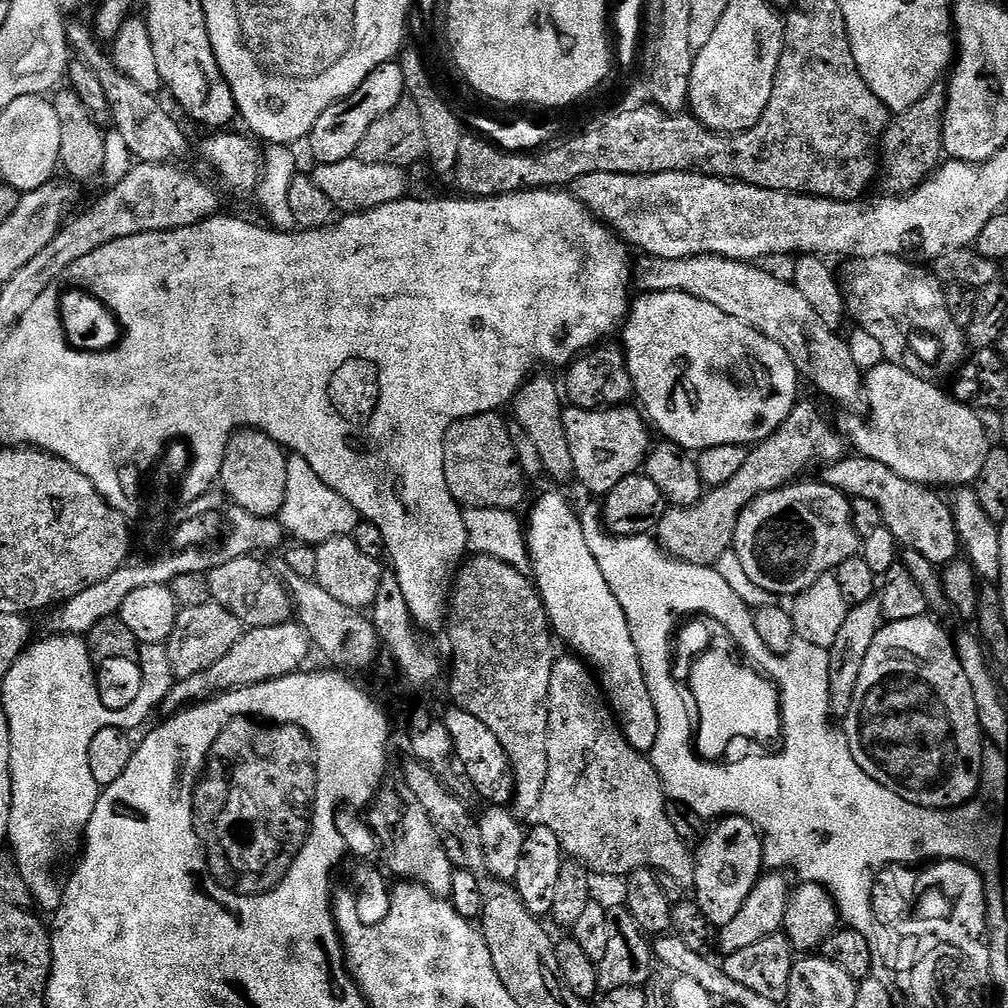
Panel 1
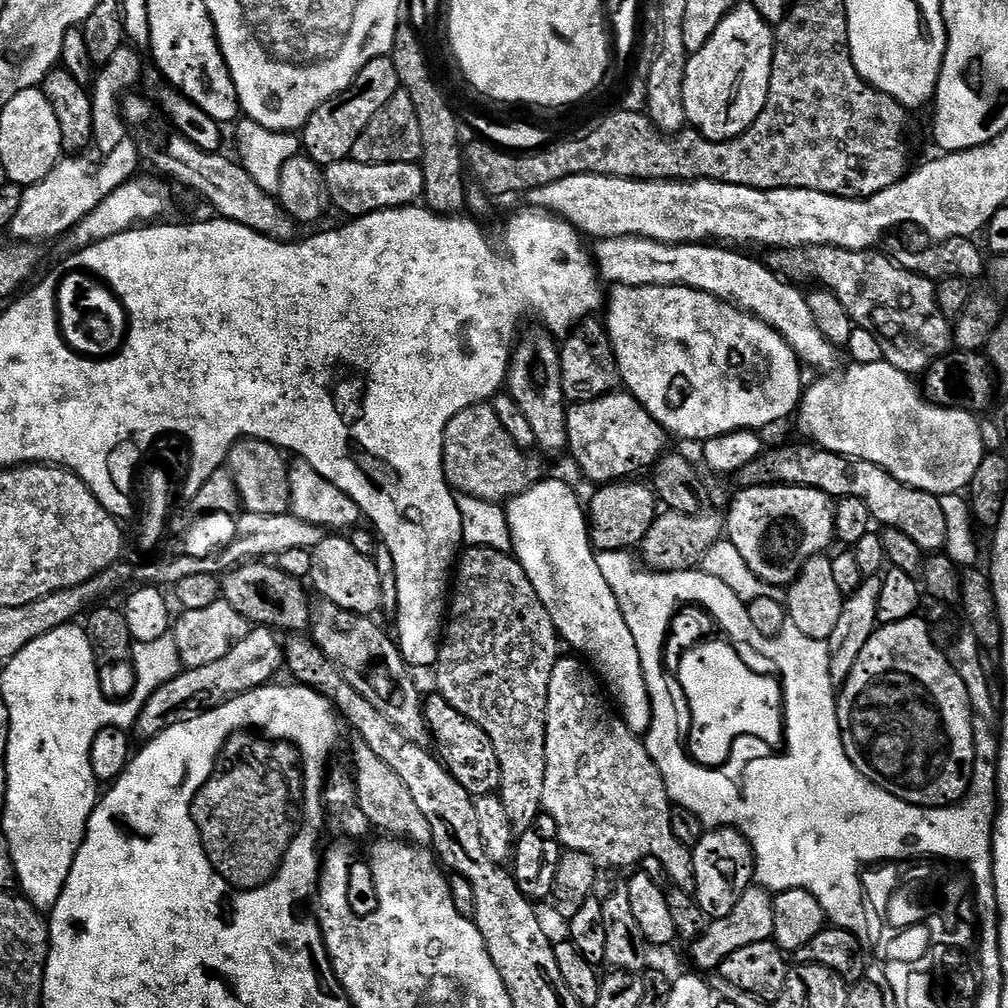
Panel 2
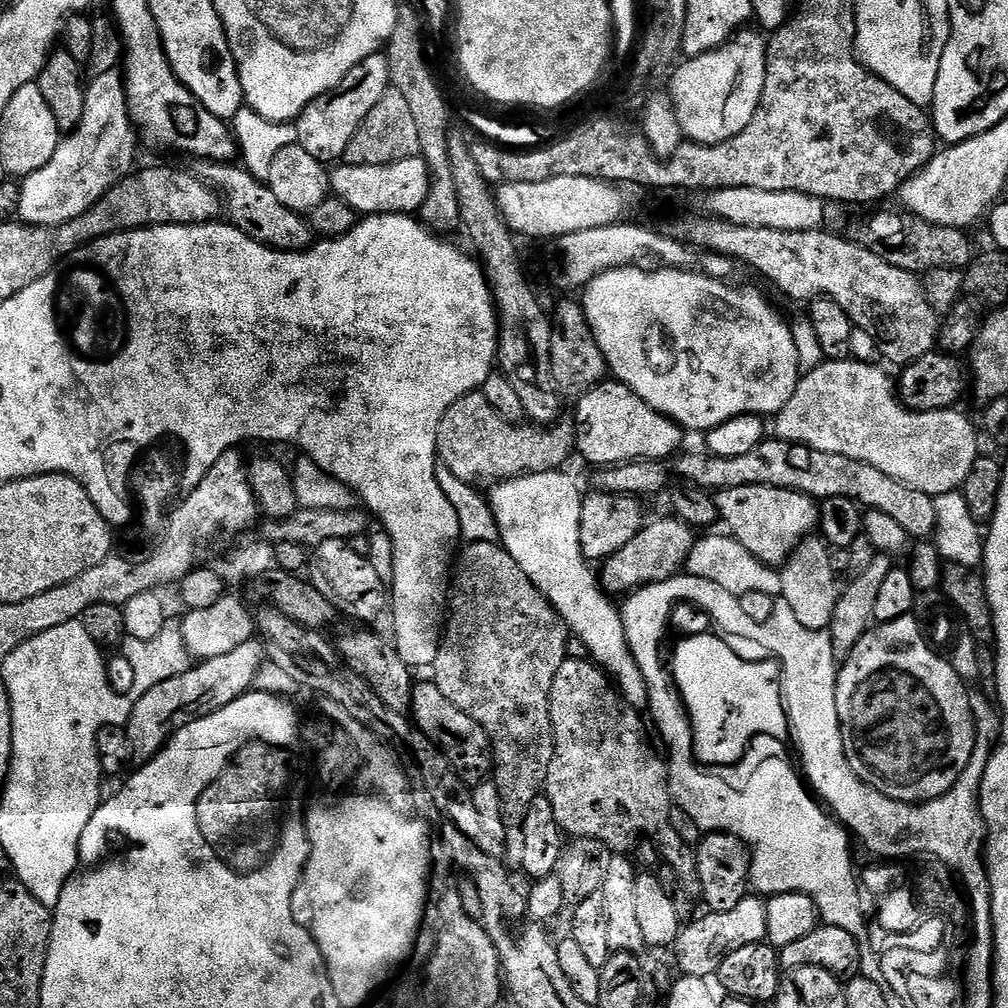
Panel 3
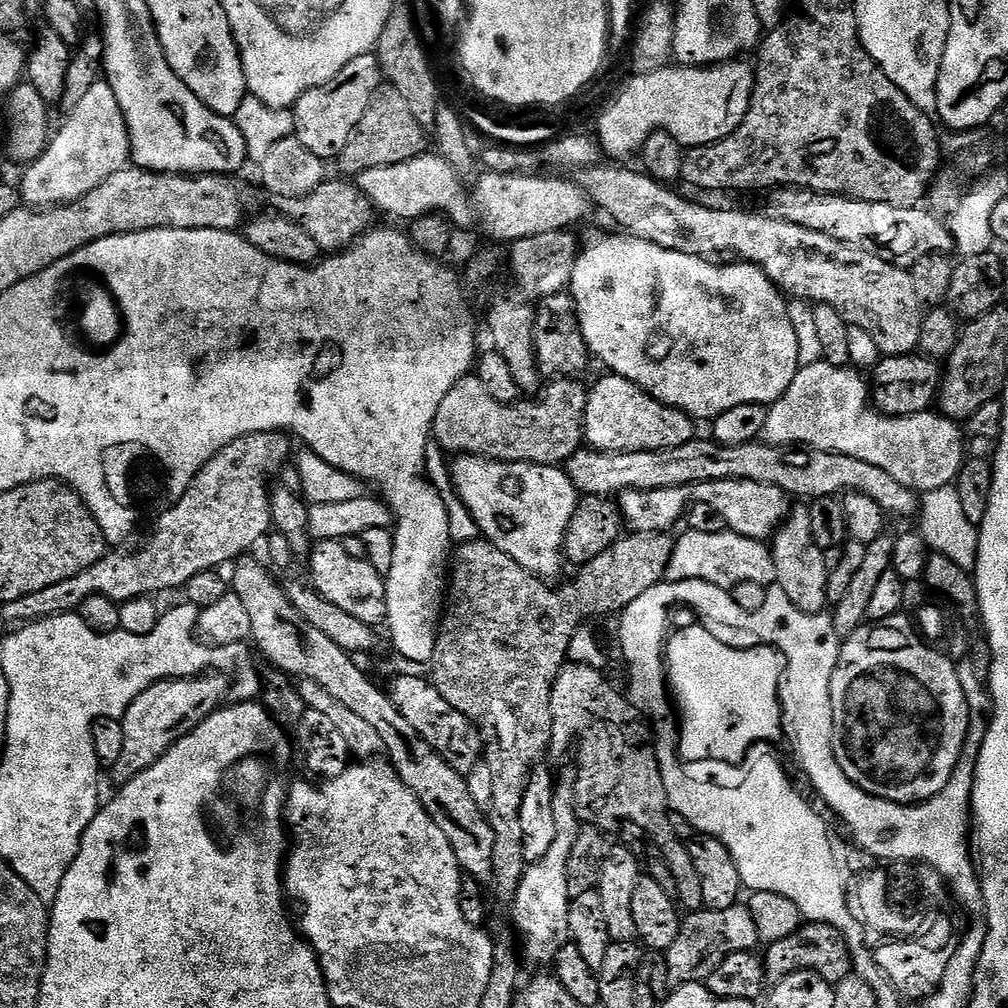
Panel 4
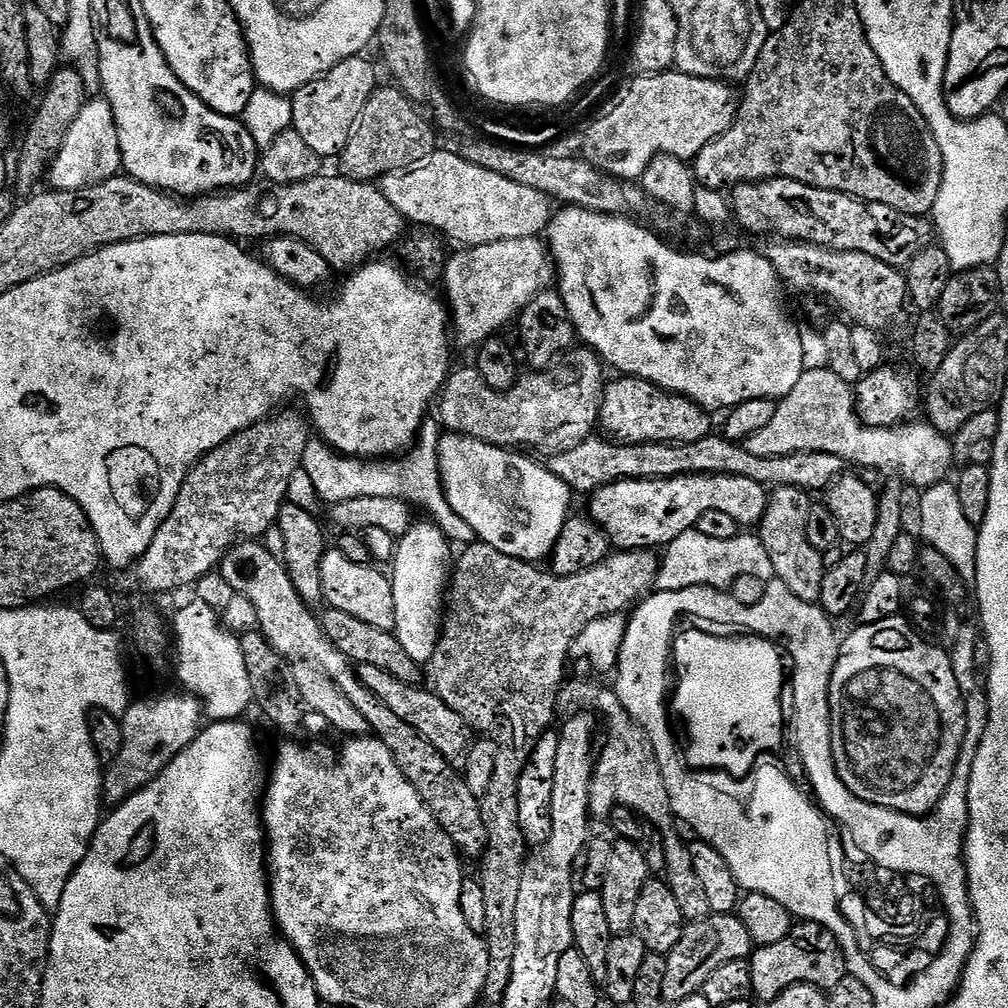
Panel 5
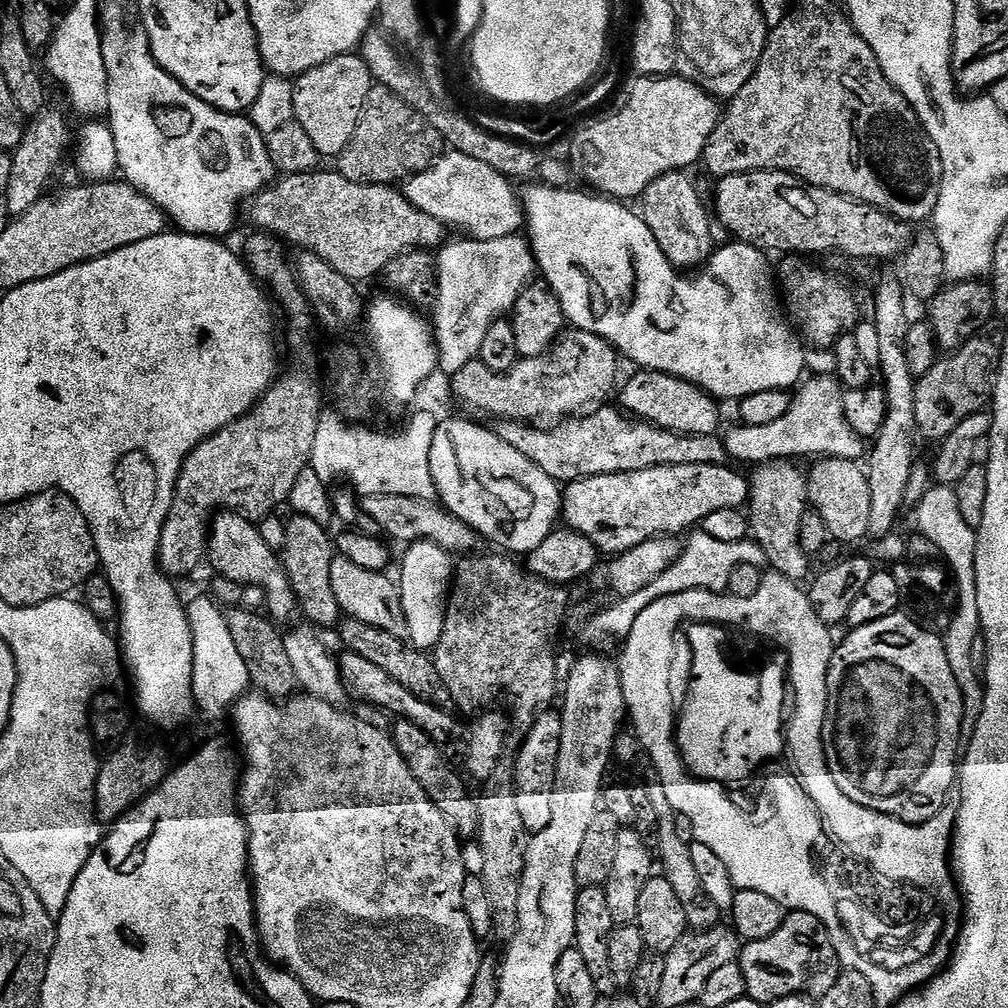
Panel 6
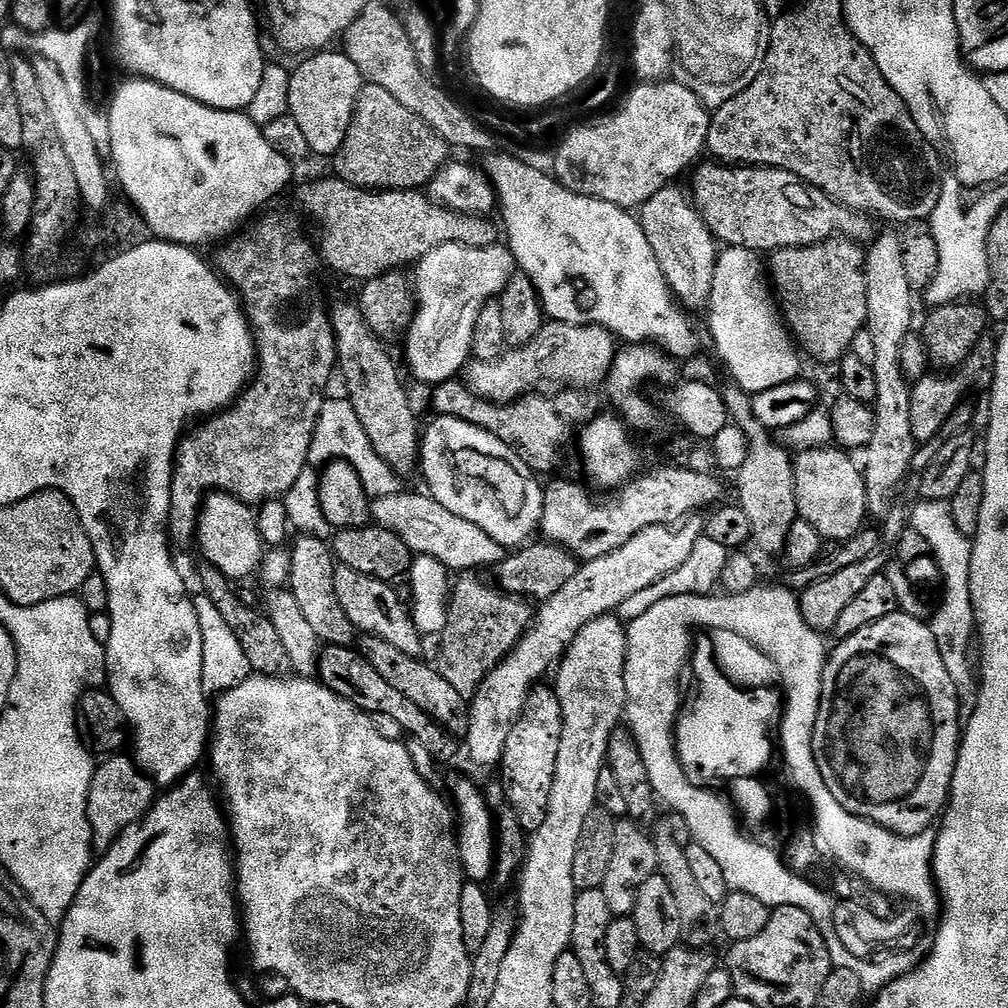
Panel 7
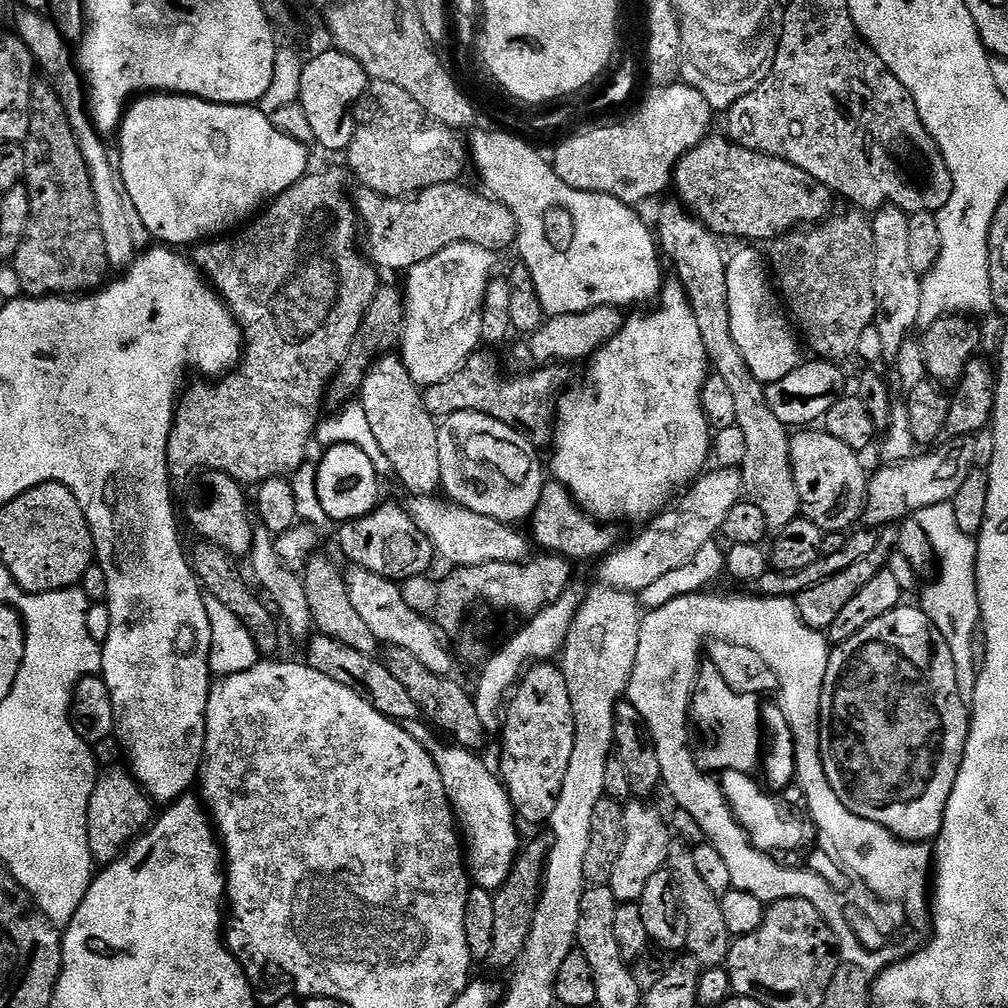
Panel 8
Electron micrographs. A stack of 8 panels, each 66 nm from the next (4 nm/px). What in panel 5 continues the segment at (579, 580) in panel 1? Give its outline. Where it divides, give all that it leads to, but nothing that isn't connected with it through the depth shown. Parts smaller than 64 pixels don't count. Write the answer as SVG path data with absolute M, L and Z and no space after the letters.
M444 434L440 438L440 481L444 484L444 493L450 502L450 506L454 510L454 514L458 514L458 518L462 518L462 522L466 522L472 527L473 533L483 543L494 546L494 550L502 550L502 554L510 554L510 558L518 558L519 560L527 560L529 562L540 562L540 559L549 557L552 553L552 547L558 542L558 534L562 534L562 526L568 521L570 509L568 503L574 499L572 489L566 486L566 482L562 482L552 473L543 463L535 464L531 460L531 455L521 454L516 450L507 450L499 448L496 444L487 444L485 440L476 440L473 436L461 436L459 434Z

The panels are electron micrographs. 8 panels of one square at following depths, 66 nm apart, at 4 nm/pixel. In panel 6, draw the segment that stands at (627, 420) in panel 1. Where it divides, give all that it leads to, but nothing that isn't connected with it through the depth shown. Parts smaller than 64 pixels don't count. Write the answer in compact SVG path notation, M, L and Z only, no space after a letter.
M647 370L633 371L633 376L619 389L619 407L623 409L629 417L635 418L646 424L653 424L659 428L665 428L678 434L687 436L715 436L720 428L720 408L716 397L704 392L697 384L691 384L685 380L680 380L677 376L671 376L665 372L650 372Z

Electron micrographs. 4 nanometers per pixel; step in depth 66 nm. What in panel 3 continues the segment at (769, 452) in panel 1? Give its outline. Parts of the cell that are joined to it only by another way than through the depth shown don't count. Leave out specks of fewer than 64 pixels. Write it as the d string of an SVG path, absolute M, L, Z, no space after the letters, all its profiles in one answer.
M679 518L672 520L656 520L645 523L644 528L618 554L609 556L603 565L604 576L602 572L602 587L605 593L631 594L647 584L657 584L666 582L670 578L681 575L685 571L685 564L690 558L691 550L698 539L697 533L691 524L685 524Z

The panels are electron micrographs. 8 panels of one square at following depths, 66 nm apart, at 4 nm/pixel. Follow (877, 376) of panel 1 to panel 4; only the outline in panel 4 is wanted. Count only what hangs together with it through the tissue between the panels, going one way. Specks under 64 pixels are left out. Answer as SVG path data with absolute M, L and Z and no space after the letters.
M822 358L817 364L801 366L790 390L768 408L762 440L858 458L886 470L890 478L917 494L951 485L966 459L966 436L957 421L932 410L913 416L885 416L870 403L869 381L856 368L838 368Z

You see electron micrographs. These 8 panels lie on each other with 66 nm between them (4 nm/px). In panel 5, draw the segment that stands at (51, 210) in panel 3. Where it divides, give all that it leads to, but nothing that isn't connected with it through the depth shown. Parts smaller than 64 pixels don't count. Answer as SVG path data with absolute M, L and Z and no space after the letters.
M105 98L89 99L64 135L62 146L48 170L47 183L52 183L49 185L57 192L77 192L106 182L112 176L121 175L121 172L120 138L114 110Z

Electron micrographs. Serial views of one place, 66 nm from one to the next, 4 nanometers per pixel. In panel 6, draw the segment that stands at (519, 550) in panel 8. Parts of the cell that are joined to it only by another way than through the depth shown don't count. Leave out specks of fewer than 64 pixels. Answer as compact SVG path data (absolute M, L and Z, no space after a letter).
M374 494L363 497L362 507L363 515L373 519L385 537L393 536L394 539L401 540L401 545L404 546L414 544L417 540L429 540L431 544L446 549L450 554L468 554L478 543L474 529L455 519L452 513L443 507L426 500L406 498L402 494Z

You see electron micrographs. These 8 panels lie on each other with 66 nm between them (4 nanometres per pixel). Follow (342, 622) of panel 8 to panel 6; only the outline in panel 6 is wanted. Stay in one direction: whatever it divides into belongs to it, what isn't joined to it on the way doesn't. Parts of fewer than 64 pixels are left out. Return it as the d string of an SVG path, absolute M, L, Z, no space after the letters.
M293 515L286 523L286 546L282 549L282 563L291 588L295 592L297 607L311 625L324 629L335 627L342 613L330 582L330 566L338 559L338 548L328 537L329 529L300 515Z

